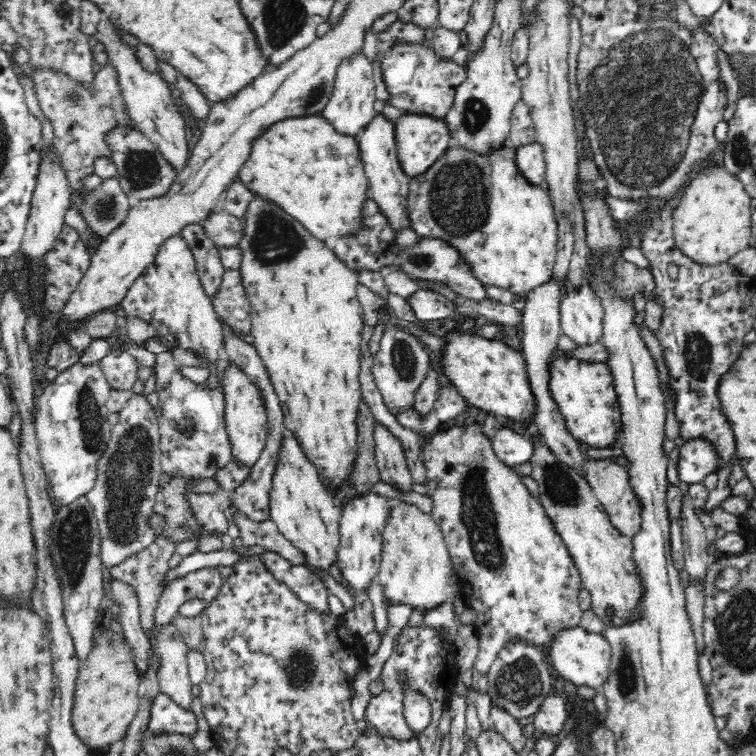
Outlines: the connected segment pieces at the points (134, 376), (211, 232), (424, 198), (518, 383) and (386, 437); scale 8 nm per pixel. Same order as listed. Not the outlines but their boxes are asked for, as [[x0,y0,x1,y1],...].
[[99,350,138,390],[202,209,243,247],[408,141,559,298],[440,327,538,426],[375,422,414,492]]

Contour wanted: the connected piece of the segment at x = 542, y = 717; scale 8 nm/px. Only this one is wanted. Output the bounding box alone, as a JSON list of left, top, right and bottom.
[534,694,568,738]

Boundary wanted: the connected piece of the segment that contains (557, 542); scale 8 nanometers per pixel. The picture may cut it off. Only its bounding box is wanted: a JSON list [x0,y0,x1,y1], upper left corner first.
[421,421,583,676]

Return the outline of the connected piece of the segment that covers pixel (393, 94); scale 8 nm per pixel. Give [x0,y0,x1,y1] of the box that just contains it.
[381,43,467,119]

